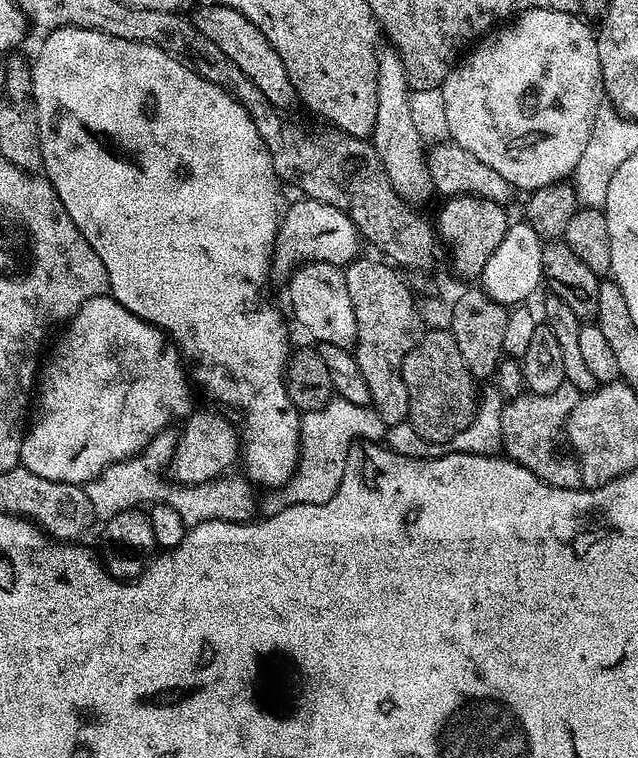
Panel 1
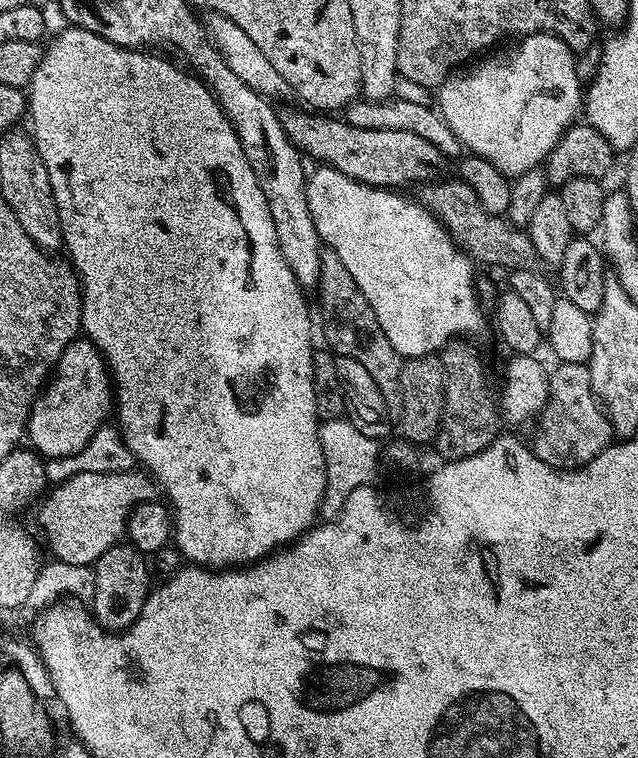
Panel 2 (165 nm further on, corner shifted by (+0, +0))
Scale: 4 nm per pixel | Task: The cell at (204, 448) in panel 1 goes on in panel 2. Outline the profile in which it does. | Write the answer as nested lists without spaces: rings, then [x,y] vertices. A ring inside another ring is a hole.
[[[140,470],[130,471],[80,472],[57,483],[43,497],[40,520],[44,523],[44,536],[52,547],[52,556],[57,561],[78,567],[94,565],[106,550],[121,543],[133,508],[157,499],[158,488],[152,477]]]

